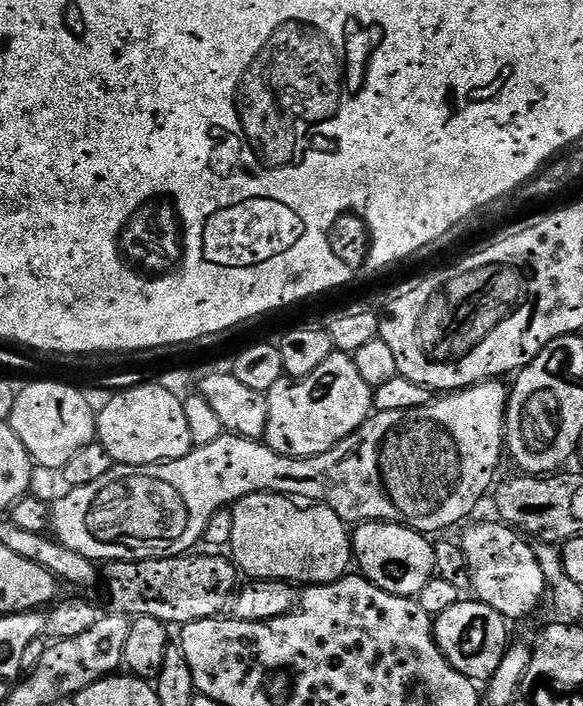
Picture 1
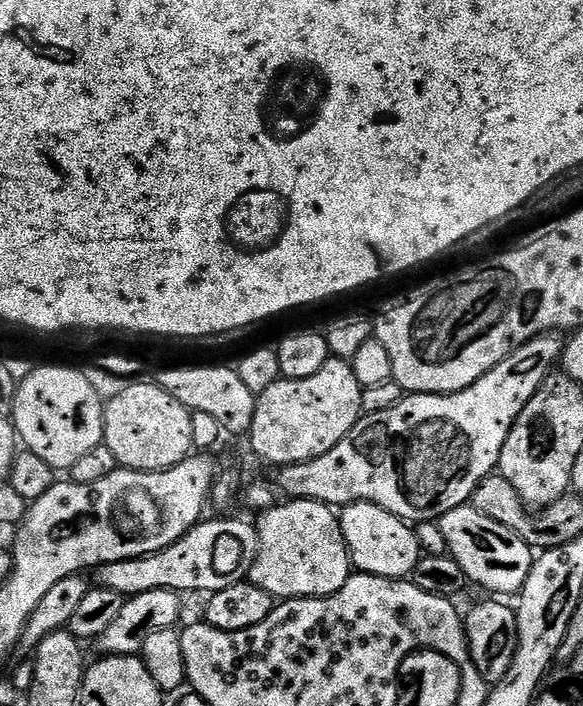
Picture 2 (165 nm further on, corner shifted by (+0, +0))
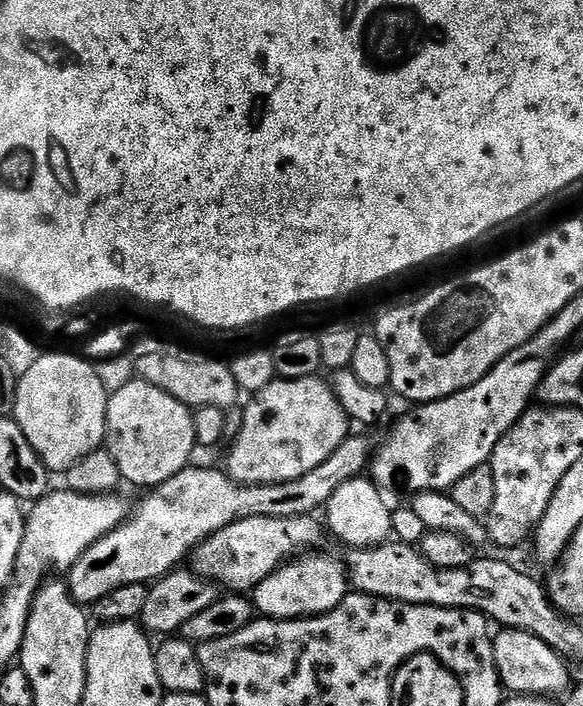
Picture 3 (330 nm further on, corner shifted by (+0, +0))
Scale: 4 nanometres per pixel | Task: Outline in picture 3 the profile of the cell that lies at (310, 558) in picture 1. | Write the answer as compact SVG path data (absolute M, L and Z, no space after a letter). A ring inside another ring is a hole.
M301 554L282 565L251 593L255 611L269 620L303 620L305 616L321 616L334 610L350 591L343 563L332 556Z

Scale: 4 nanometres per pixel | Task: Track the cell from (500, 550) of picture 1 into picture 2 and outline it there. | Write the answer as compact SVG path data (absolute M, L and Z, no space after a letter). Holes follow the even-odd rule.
M471 506L450 510L450 514L441 516L438 523L442 535L446 537L448 555L454 558L454 562L458 562L458 566L462 566L465 581L485 584L492 591L489 593L501 597L508 596L511 592L512 595L519 593L530 574L534 559L534 549L521 536L494 522L494 518L478 514L478 510Z

